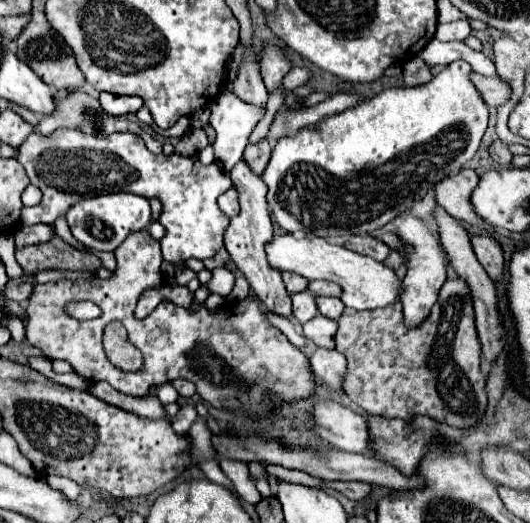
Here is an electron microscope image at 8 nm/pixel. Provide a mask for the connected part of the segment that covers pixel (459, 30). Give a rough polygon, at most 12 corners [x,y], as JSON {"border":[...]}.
{"border":[[467,21],[439,23],[439,41],[463,41],[471,27]]}

